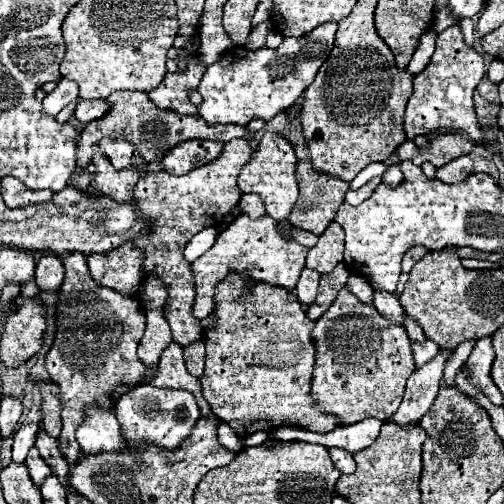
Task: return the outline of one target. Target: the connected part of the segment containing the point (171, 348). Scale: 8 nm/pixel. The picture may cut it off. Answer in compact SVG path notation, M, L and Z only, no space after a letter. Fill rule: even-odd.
M172 342L163 352L158 364L157 374L149 382L150 385L158 388L183 388L189 390L201 410L201 416L211 414L211 406L201 396L201 382L199 378L191 376L183 364L183 348ZM173 382L173 384L171 384Z

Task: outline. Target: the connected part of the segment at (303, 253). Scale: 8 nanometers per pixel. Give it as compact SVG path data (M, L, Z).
M245 214L237 216L215 240L213 248L199 256L191 268L197 284L197 296L195 296L195 306L193 314L197 318L207 318L213 310L213 288L215 282L223 280L229 272L245 272L253 282L267 282L273 286L283 286L287 290L293 290L301 270L305 268L305 258L307 258L309 248L297 244L291 238L285 238L283 232L279 230L279 224L271 220L271 216L261 216L257 220L247 218Z

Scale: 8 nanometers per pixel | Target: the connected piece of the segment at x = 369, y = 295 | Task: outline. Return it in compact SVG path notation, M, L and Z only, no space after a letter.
M349 274L347 278L347 288L351 292L355 292L355 296L359 296L359 300L363 304L373 304L373 288L369 286L369 282L363 276L357 274Z

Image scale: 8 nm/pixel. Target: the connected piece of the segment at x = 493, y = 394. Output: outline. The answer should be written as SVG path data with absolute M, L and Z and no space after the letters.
M483 338L475 344L471 356L465 362L465 368L467 368L467 376L469 376L469 382L473 384L473 388L477 388L479 392L485 392L485 396L493 404L499 406L499 404L503 404L503 396L489 376L493 358L495 358L495 352L491 348L491 340Z

